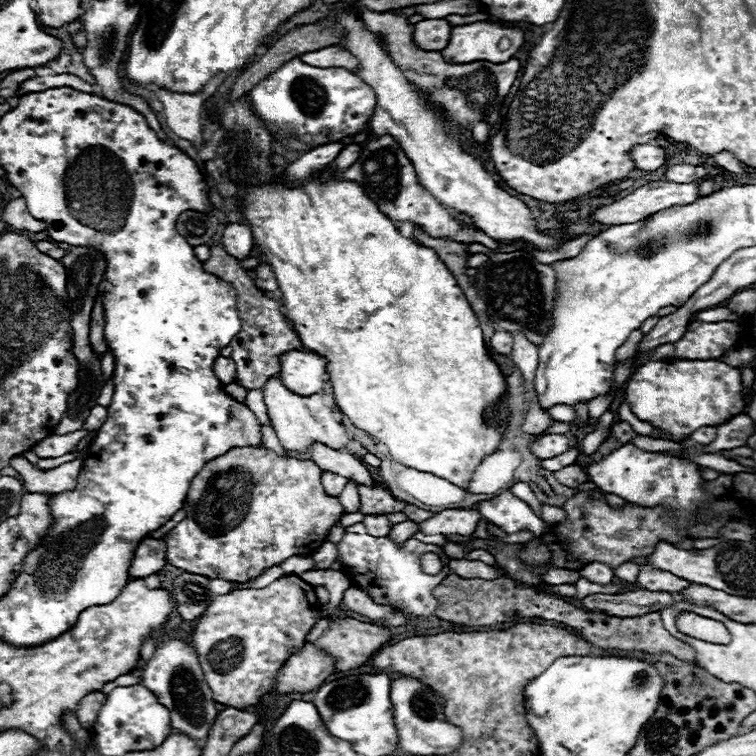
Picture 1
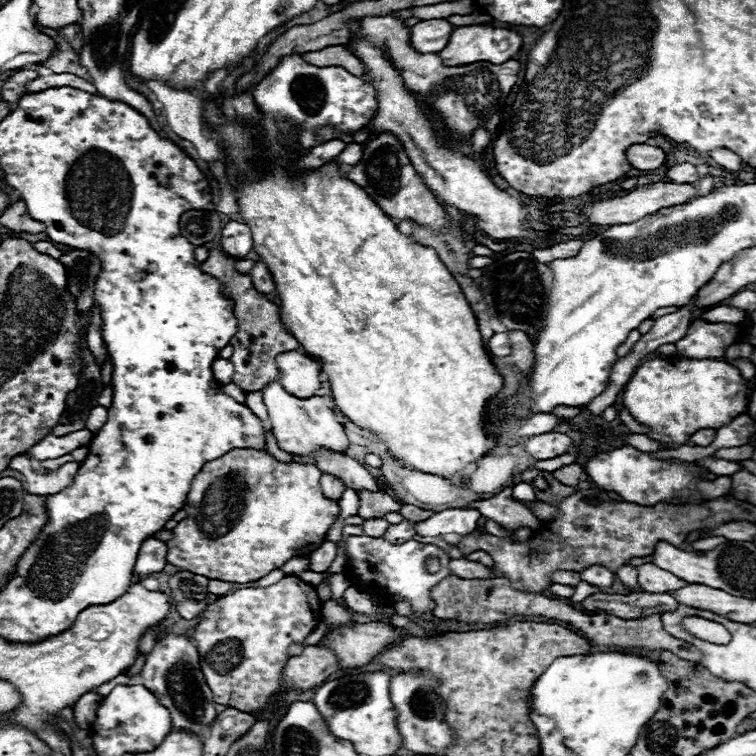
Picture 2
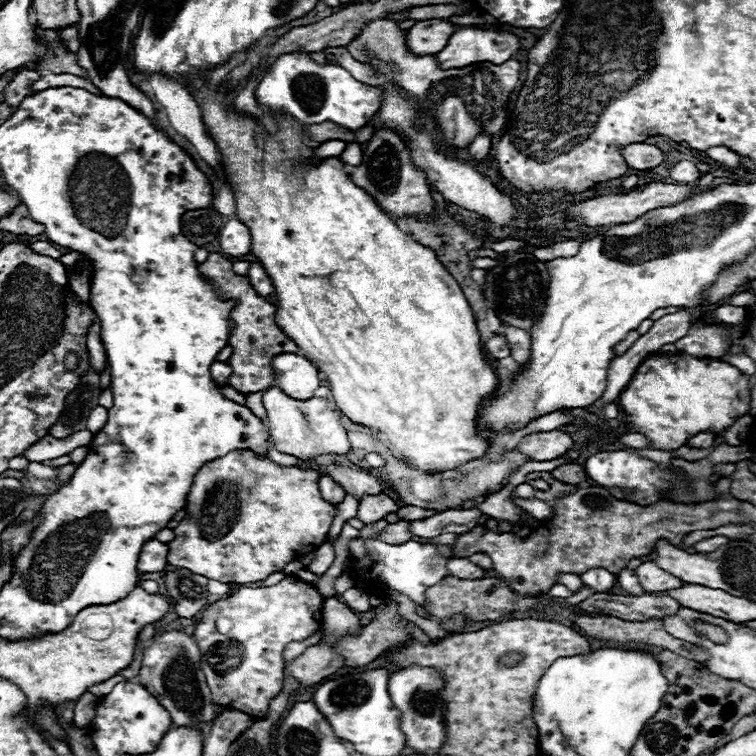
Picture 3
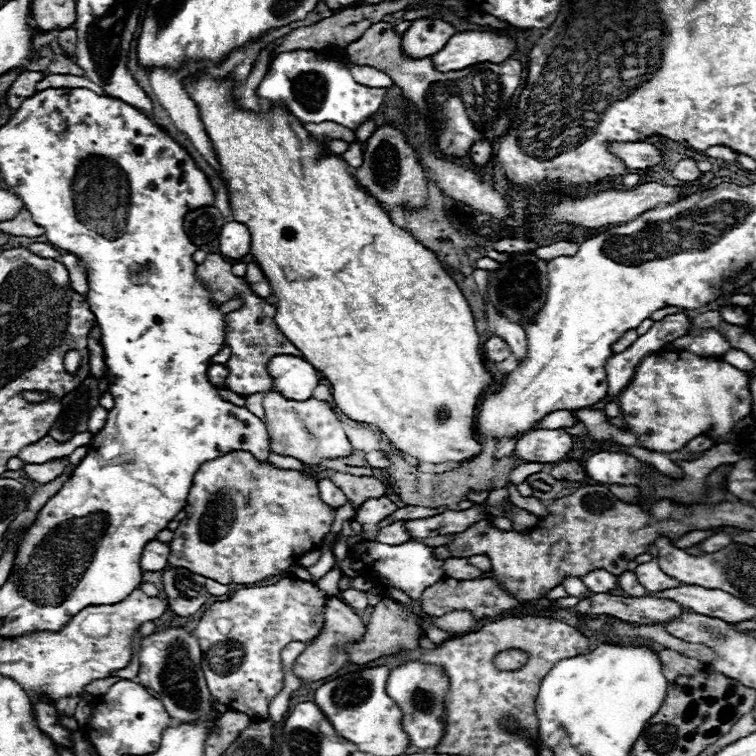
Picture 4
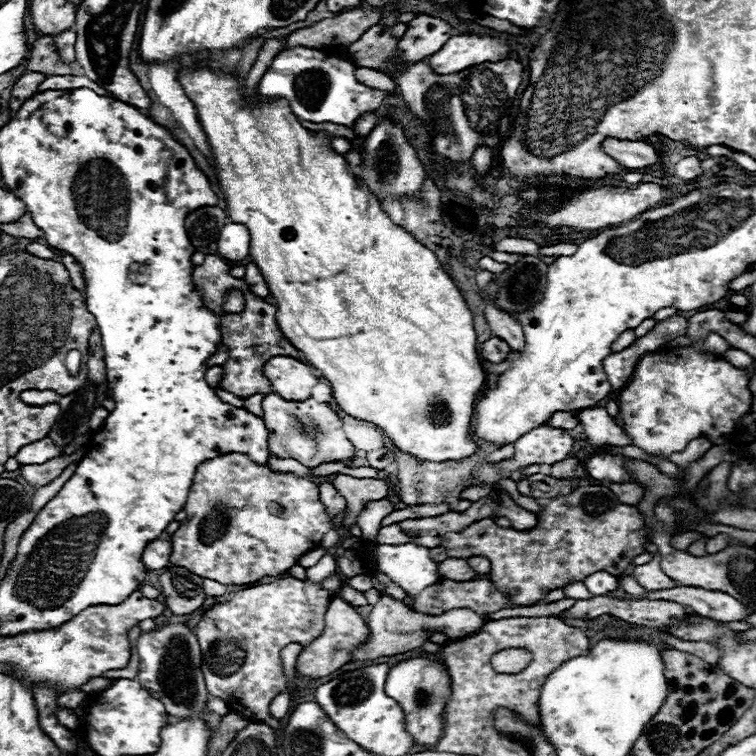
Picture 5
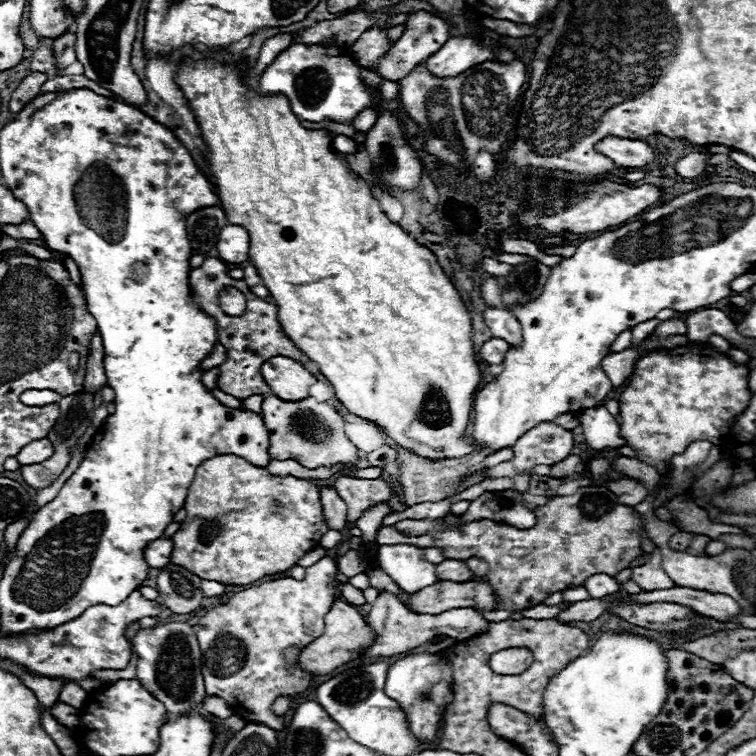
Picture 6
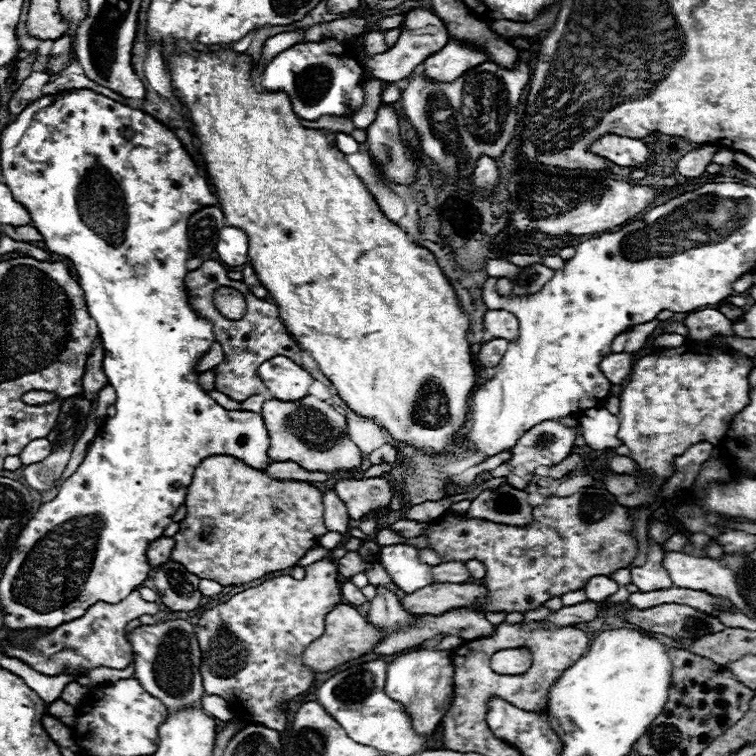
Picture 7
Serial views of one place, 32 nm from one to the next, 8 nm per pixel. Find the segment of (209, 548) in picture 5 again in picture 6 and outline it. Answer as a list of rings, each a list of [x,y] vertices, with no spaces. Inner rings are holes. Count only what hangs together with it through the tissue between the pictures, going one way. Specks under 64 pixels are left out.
[[[236,454],[208,458],[196,468],[184,510],[188,516],[172,536],[174,550],[170,562],[184,566],[204,580],[216,580],[220,584],[250,584],[262,576],[284,572],[296,566],[308,550],[316,548],[320,538],[330,530],[324,518],[318,486],[294,476],[274,476],[266,468],[254,466]]]

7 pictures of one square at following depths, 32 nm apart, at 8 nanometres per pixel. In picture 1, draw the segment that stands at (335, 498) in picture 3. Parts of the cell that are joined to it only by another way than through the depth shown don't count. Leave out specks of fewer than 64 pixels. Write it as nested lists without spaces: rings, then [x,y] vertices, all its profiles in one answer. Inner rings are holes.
[[[324,472],[324,474],[322,474],[322,484],[324,484],[324,488],[326,488],[326,494],[330,494],[330,496],[340,496],[346,480],[344,480],[342,476],[338,476],[338,474]]]

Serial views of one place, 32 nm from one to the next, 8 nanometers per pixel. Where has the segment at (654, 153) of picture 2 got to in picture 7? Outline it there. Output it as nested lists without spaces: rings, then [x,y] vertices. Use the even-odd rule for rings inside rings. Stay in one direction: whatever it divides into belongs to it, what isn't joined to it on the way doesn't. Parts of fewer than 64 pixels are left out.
[[[606,134],[606,136],[598,138],[592,144],[592,152],[606,156],[616,166],[634,166],[634,168],[646,164],[652,156],[650,148],[642,140],[614,136],[614,134]]]

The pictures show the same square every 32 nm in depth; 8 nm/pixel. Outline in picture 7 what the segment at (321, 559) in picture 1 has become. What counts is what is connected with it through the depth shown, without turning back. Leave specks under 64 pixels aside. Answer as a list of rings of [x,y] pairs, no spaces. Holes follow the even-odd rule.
[[[324,558],[306,566],[306,578],[294,580],[292,576],[276,576],[272,580],[262,582],[260,586],[248,588],[240,594],[234,594],[228,602],[218,604],[206,610],[196,624],[196,636],[202,648],[202,682],[206,694],[216,694],[224,698],[234,716],[252,722],[264,724],[272,730],[286,730],[286,712],[278,712],[276,704],[280,700],[290,700],[302,692],[306,692],[314,680],[314,672],[302,664],[302,652],[324,632],[324,618],[334,608],[334,604],[342,602],[342,594],[338,588],[338,570],[334,560]]]

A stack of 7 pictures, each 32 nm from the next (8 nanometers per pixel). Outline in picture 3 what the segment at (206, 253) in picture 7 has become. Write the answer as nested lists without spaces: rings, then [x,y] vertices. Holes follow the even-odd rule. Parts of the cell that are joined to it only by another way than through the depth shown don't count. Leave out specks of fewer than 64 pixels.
[[[214,208],[188,210],[182,216],[182,232],[196,246],[204,246],[206,242],[214,240],[220,234],[222,226],[224,226],[224,220],[220,212],[216,212]]]

